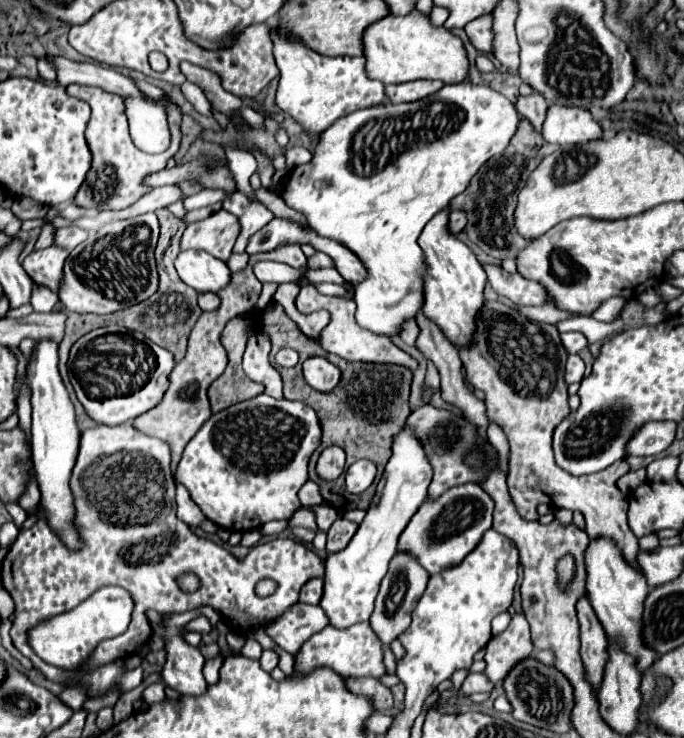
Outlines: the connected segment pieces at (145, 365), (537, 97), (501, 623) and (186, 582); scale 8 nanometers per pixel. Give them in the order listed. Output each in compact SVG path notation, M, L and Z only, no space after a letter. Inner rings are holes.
M96 328L76 340L68 360L68 374L76 398L90 418L108 426L134 420L154 408L168 390L172 368L174 356L162 346L150 342L138 332L118 334L108 332L108 328Z
M530 94L530 96L518 96L518 112L528 118L536 130L540 130L542 126L542 118L546 118L546 108L548 108L548 102L542 94Z
M509 612L502 613L495 617L491 623L492 634L497 635L500 632L503 632L510 623L511 616Z
M188 572L188 574L182 574L182 576L178 578L178 586L180 586L184 592L196 592L196 590L200 588L200 580L198 580L196 574Z

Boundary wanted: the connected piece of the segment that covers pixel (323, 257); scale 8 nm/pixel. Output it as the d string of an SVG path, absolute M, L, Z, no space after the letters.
M318 252L316 256L308 258L308 270L314 270L314 268L334 268L334 262L328 254Z

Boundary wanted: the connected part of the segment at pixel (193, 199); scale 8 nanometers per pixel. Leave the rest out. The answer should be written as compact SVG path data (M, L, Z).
M204 188L204 190L200 190L198 194L184 198L182 204L184 204L186 210L196 210L196 208L202 208L202 206L218 204L218 202L222 202L224 198L226 198L224 192L220 192L220 190L206 190L206 188Z

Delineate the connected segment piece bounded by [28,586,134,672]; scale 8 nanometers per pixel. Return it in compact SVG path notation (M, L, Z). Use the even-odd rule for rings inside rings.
M104 586L86 598L80 606L50 620L44 620L28 632L28 642L32 650L48 664L54 664L62 670L76 672L82 662L86 662L104 637L112 638L124 633L131 621L134 603L130 594L118 586ZM94 642L94 644L92 644Z

